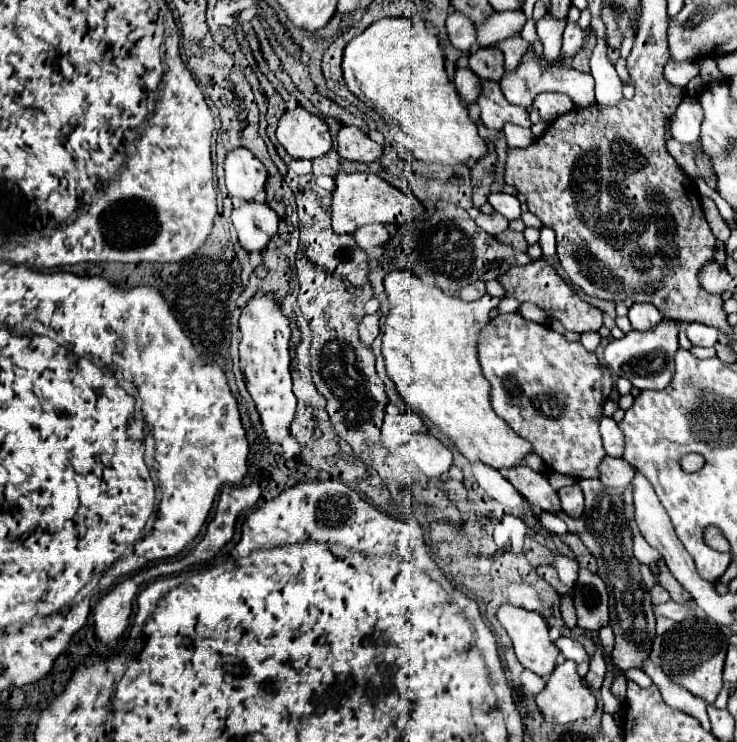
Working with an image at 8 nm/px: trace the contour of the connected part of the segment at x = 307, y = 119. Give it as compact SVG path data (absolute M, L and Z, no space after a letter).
M302 106L280 118L276 138L292 158L300 160L320 158L332 148L328 124Z

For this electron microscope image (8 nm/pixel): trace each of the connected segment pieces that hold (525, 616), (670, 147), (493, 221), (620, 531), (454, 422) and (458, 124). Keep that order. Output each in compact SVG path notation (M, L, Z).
M512 604L500 606L498 620L512 638L514 652L524 668L538 676L550 676L558 664L560 650L548 636L548 624L538 612L516 608Z
M674 138L666 140L666 150L668 154L676 160L676 164L684 170L686 176L690 178L702 178L710 188L718 190L716 186L716 174L712 168L710 158L702 152L702 144L700 140L694 144L682 144Z
M480 212L478 218L476 218L476 224L478 224L482 230L486 230L490 236L498 236L498 234L502 234L502 232L508 228L508 220L504 220L498 212L494 212L494 214L484 214L484 212Z
M598 478L580 480L586 506L584 514L574 520L568 518L568 532L576 534L582 544L592 552L598 562L598 576L606 582L610 594L610 626L614 630L612 658L620 670L638 668L644 670L644 662L650 656L652 642L656 638L656 618L646 584L642 582L640 562L632 554L632 530L624 516L624 500L616 490L608 490Z
M408 270L390 272L384 278L386 296L390 302L390 314L386 316L384 336L382 336L382 354L386 358L386 370L392 382L396 384L400 396L408 402L408 406L432 420L444 434L454 440L456 448L466 456L470 462L482 462L492 466L494 470L514 468L524 458L534 452L528 440L520 438L512 432L492 410L490 404L490 382L484 378L480 362L478 362L478 336L482 328L490 320L490 310L498 306L500 298L492 298L490 294L482 296L478 302L464 302L454 296L446 296L438 286L426 286Z
M382 18L370 24L360 36L352 38L344 50L344 80L352 94L356 94L356 84L362 94L356 94L368 108L376 110L380 118L388 124L390 134L400 142L416 160L436 162L446 166L476 162L486 156L488 146L480 138L476 124L470 120L466 106L462 104L454 84L448 80L444 70L444 54L440 52L440 42L426 30L424 22L414 22L410 18Z

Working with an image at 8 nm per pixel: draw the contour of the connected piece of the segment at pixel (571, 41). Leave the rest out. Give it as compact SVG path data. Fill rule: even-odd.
M568 22L566 24L566 30L564 30L564 36L562 36L562 58L572 58L584 44L584 38L586 38L586 30L578 28L576 22Z

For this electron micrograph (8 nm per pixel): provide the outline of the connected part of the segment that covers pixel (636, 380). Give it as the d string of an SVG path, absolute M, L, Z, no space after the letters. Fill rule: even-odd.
M664 318L660 324L656 324L654 328L646 330L646 332L630 330L624 338L612 340L606 346L602 362L614 376L628 378L640 390L646 390L646 388L662 390L670 384L670 380L676 372L674 370L674 356L676 356L676 348L680 348L680 344L676 346L678 332L680 332L680 326L672 318Z

